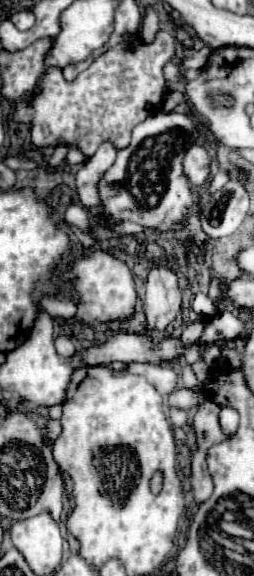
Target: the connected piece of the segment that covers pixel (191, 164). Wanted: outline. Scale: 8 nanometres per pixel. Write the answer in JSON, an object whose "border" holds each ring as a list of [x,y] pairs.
{"border":[[[190,145],[184,153],[182,159],[184,165],[184,175],[192,185],[202,185],[208,177],[208,165],[210,165],[210,155],[204,147],[200,145]]]}

